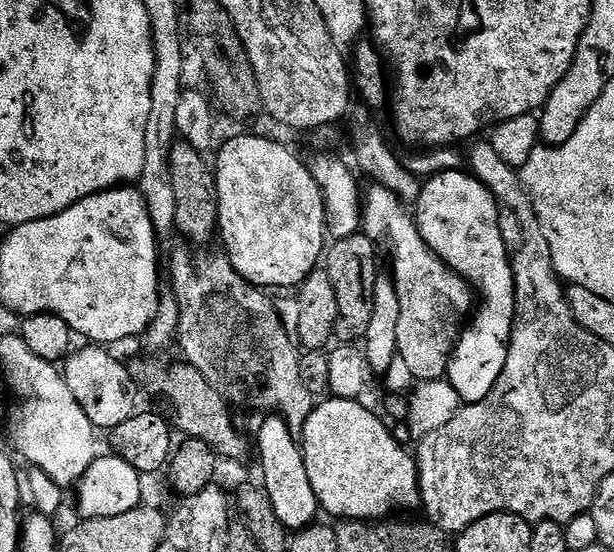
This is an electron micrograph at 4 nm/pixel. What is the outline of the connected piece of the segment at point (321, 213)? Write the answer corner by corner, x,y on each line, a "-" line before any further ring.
233,136
216,153
215,171
217,174
217,205
219,206
219,236
225,239
224,251
228,253
230,262
235,270
242,275
247,282
257,285
262,290
272,290
271,288
293,288
305,281
312,272
318,271
323,257
327,251
327,209
325,199
321,193
319,182
313,176
312,167
305,164
288,148
285,144
280,144
277,140
268,140
265,136

